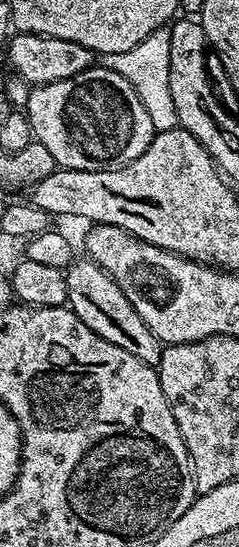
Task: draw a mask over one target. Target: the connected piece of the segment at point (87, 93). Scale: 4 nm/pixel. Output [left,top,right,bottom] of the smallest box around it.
[26,65,156,171]

